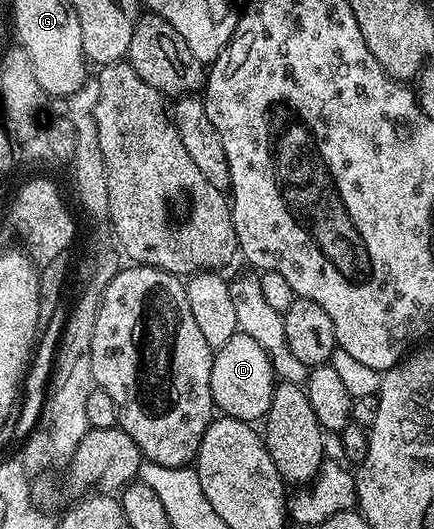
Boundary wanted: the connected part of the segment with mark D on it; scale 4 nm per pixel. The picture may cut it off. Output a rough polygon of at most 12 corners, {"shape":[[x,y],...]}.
{"shape":[[238,332],[214,353],[211,396],[224,417],[260,423],[272,360]]}

